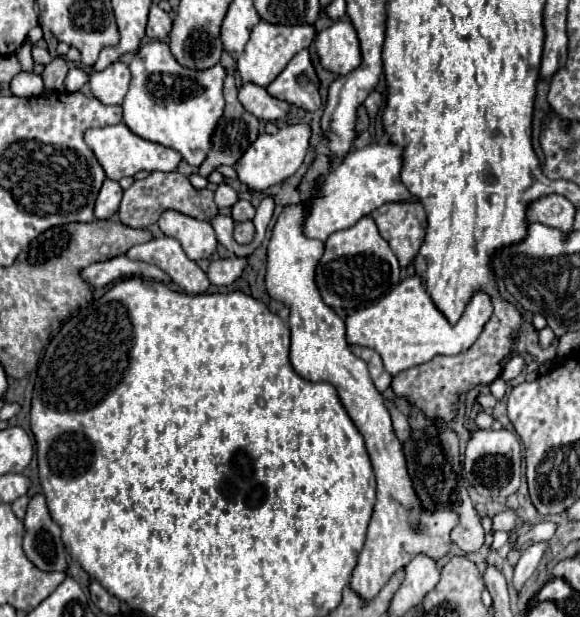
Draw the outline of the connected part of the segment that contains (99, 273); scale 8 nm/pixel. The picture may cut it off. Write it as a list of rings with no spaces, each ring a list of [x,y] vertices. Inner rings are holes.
[[[125,255],[113,257],[109,261],[93,263],[93,265],[85,267],[81,271],[81,275],[93,287],[105,287],[105,285],[109,285],[117,279],[133,277],[133,275],[139,275],[139,277],[145,277],[145,279],[155,279],[155,281],[161,281],[161,283],[171,283],[171,277],[165,271],[161,271],[159,267],[143,263],[143,261],[131,261]]]

